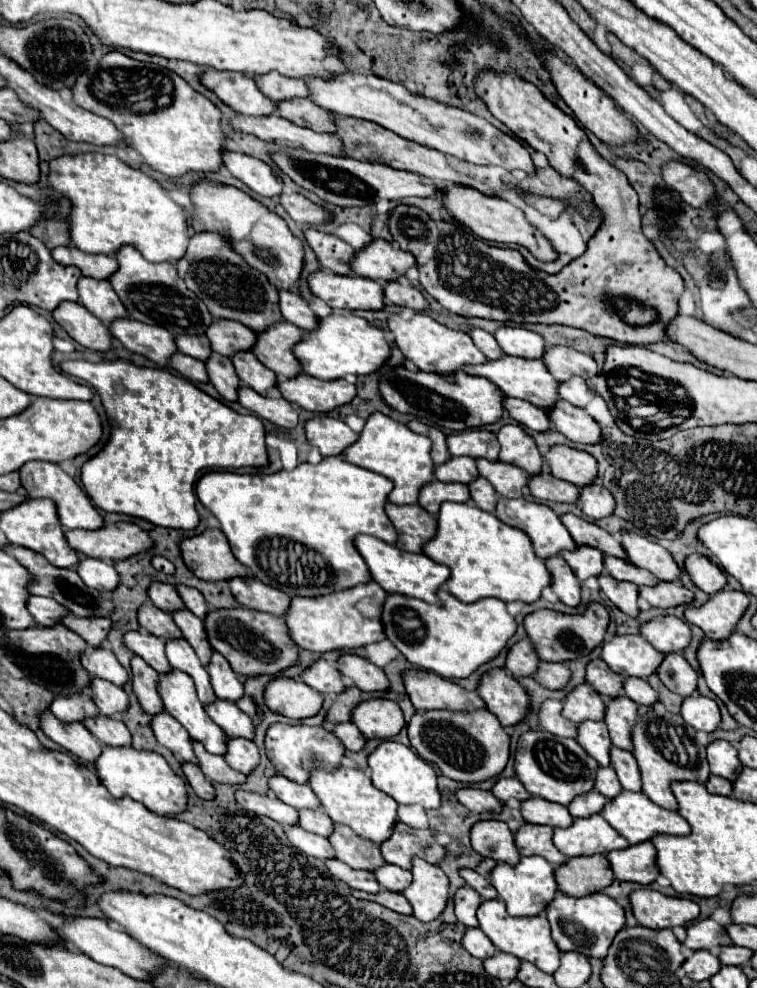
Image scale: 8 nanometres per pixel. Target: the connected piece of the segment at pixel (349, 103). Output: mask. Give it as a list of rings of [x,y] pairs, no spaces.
[[[343,72],[335,76],[335,80],[307,80],[311,88],[311,100],[321,108],[327,108],[339,116],[353,116],[361,120],[375,122],[405,140],[417,142],[421,146],[439,150],[443,154],[455,156],[459,160],[477,164],[477,166],[503,166],[505,170],[523,170],[527,174],[535,174],[535,164],[527,152],[527,148],[515,140],[513,136],[501,132],[485,118],[475,116],[457,106],[447,106],[437,100],[413,94],[405,90],[405,86],[387,82],[377,76],[361,76],[353,72]]]

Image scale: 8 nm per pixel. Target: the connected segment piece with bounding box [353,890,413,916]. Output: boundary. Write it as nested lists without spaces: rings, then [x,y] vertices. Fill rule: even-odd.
[[[353,890],[353,896],[355,898],[361,898],[361,900],[371,900],[371,902],[377,902],[389,910],[395,910],[399,914],[413,914],[413,908],[411,904],[407,902],[407,898],[403,894],[395,894],[395,892],[387,892],[387,890],[381,890],[379,894],[367,894],[367,892],[359,892],[359,890]]]

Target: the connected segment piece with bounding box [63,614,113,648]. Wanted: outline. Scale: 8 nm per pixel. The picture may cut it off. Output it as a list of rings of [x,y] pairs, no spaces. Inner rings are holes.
[[[71,614],[71,616],[67,616],[67,620],[63,620],[63,626],[71,628],[81,638],[85,638],[85,642],[91,648],[101,648],[101,644],[109,636],[113,622],[107,618],[77,618]]]

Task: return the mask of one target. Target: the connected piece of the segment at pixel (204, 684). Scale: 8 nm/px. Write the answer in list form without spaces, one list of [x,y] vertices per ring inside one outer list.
[[[167,640],[165,642],[165,650],[167,650],[169,664],[175,670],[181,670],[181,672],[185,672],[185,674],[189,674],[193,678],[193,682],[197,686],[199,702],[203,706],[213,704],[217,700],[217,696],[215,696],[215,692],[211,688],[209,672],[199,662],[199,656],[195,654],[195,650],[185,640]]]

